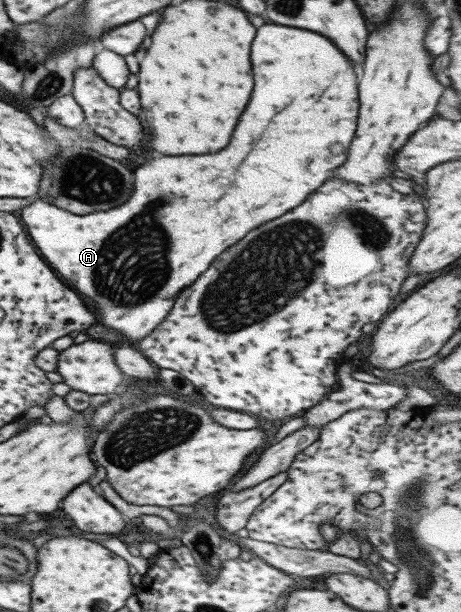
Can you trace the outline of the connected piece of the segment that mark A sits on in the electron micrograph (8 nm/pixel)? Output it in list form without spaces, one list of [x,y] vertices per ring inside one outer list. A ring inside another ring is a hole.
[[[265,21],[260,27],[256,28],[256,35],[250,47],[250,63],[252,63],[252,75],[254,75],[254,89],[250,95],[250,101],[246,105],[246,111],[240,115],[236,129],[232,133],[230,143],[220,149],[218,153],[206,153],[200,157],[158,157],[150,159],[144,165],[134,165],[134,191],[128,197],[124,205],[113,207],[108,211],[92,211],[86,215],[74,215],[65,209],[60,209],[54,204],[48,204],[42,201],[33,201],[28,207],[20,208],[20,221],[23,221],[24,227],[31,243],[38,250],[46,264],[49,265],[56,276],[62,282],[76,291],[78,295],[90,299],[86,301],[92,313],[96,313],[97,323],[104,325],[107,329],[114,329],[120,333],[119,343],[127,344],[134,341],[140,341],[146,337],[162,320],[167,316],[168,310],[172,307],[176,296],[185,287],[188,287],[192,281],[210,265],[210,261],[220,255],[226,247],[236,243],[244,233],[262,225],[264,221],[270,221],[274,217],[280,217],[283,213],[294,209],[304,200],[308,199],[312,192],[324,183],[324,181],[333,178],[334,171],[346,161],[347,149],[354,127],[356,127],[357,111],[359,106],[357,94],[357,80],[359,72],[353,68],[353,63],[336,47],[332,41],[326,37],[318,35],[312,30],[300,29],[295,27],[283,26],[280,24]]]

